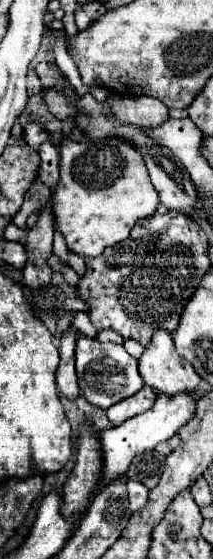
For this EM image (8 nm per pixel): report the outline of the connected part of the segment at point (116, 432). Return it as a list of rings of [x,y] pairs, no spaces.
[[[176,393],[176,395],[156,395],[156,403],[150,411],[144,411],[118,427],[106,429],[100,433],[102,441],[102,457],[104,457],[104,479],[102,483],[110,483],[110,479],[124,475],[138,453],[154,449],[164,439],[168,441],[182,425],[186,425],[196,413],[196,393]]]

